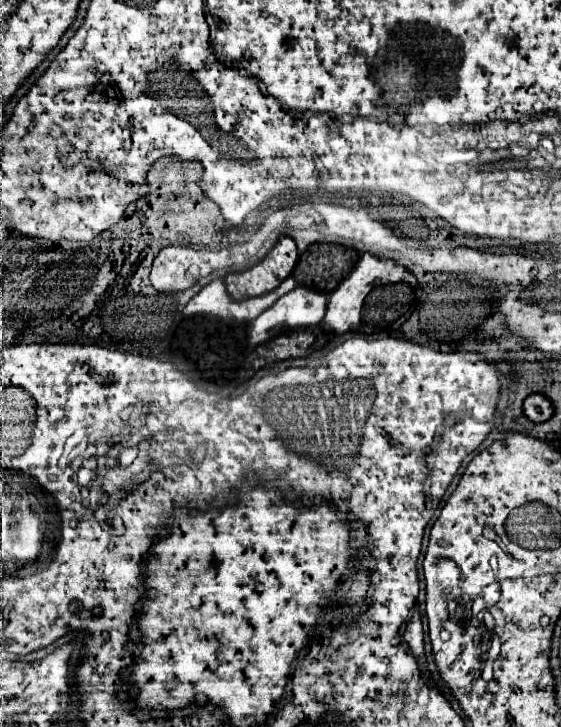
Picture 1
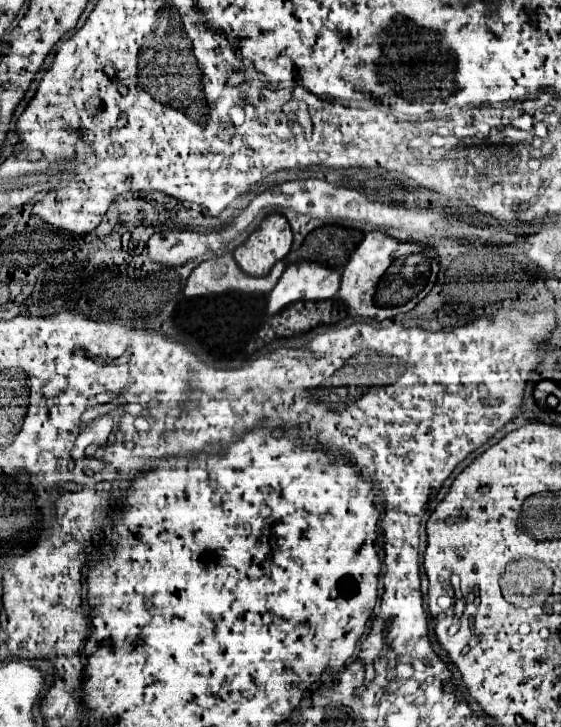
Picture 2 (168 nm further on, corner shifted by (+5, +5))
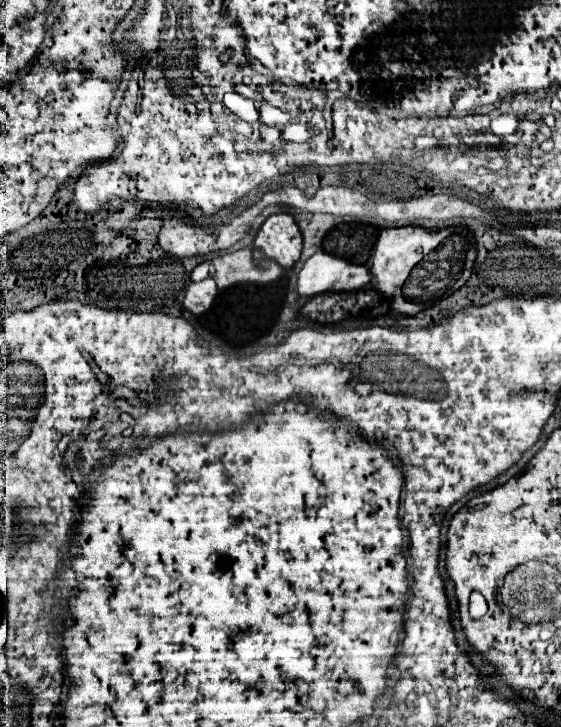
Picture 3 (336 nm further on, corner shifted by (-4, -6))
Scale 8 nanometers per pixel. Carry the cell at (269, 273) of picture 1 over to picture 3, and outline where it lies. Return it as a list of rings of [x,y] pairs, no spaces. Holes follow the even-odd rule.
[[[287,212],[269,216],[257,232],[253,244],[253,258],[259,262],[271,258],[283,268],[291,268],[301,256],[301,232],[295,218]]]

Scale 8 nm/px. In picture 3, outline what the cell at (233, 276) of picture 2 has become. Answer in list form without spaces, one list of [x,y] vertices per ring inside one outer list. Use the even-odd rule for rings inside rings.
[[[241,248],[197,264],[191,272],[191,280],[197,282],[205,276],[213,276],[217,280],[217,286],[223,290],[239,282],[275,282],[281,272],[283,268],[275,260],[261,260],[261,264],[255,264],[251,248]]]

